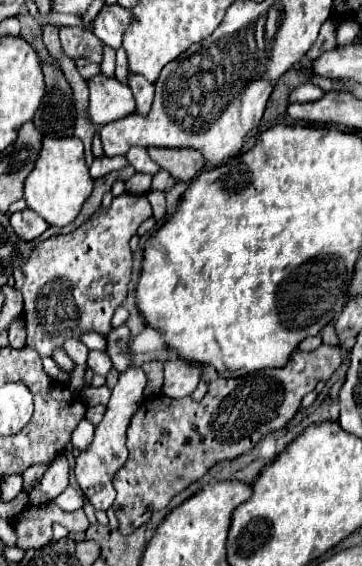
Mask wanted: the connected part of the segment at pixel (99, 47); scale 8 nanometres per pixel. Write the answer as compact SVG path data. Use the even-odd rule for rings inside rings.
M61 27L59 39L63 53L73 61L87 59L97 65L103 63L103 43L95 35L83 35L83 29L79 27Z

